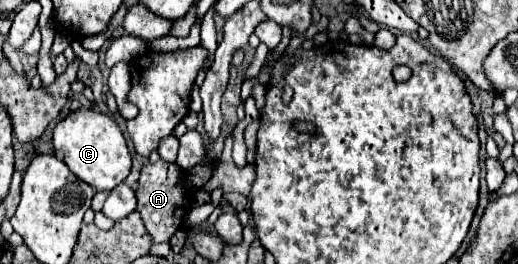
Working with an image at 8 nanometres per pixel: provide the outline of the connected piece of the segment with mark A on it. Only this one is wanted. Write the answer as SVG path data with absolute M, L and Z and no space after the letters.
M157 161L149 163L141 169L139 177L139 187L137 187L137 211L143 217L143 223L153 237L153 243L163 243L169 241L171 235L183 227L183 219L187 213L187 199L179 195L179 191L185 191L185 171L177 163L167 163L167 161Z

